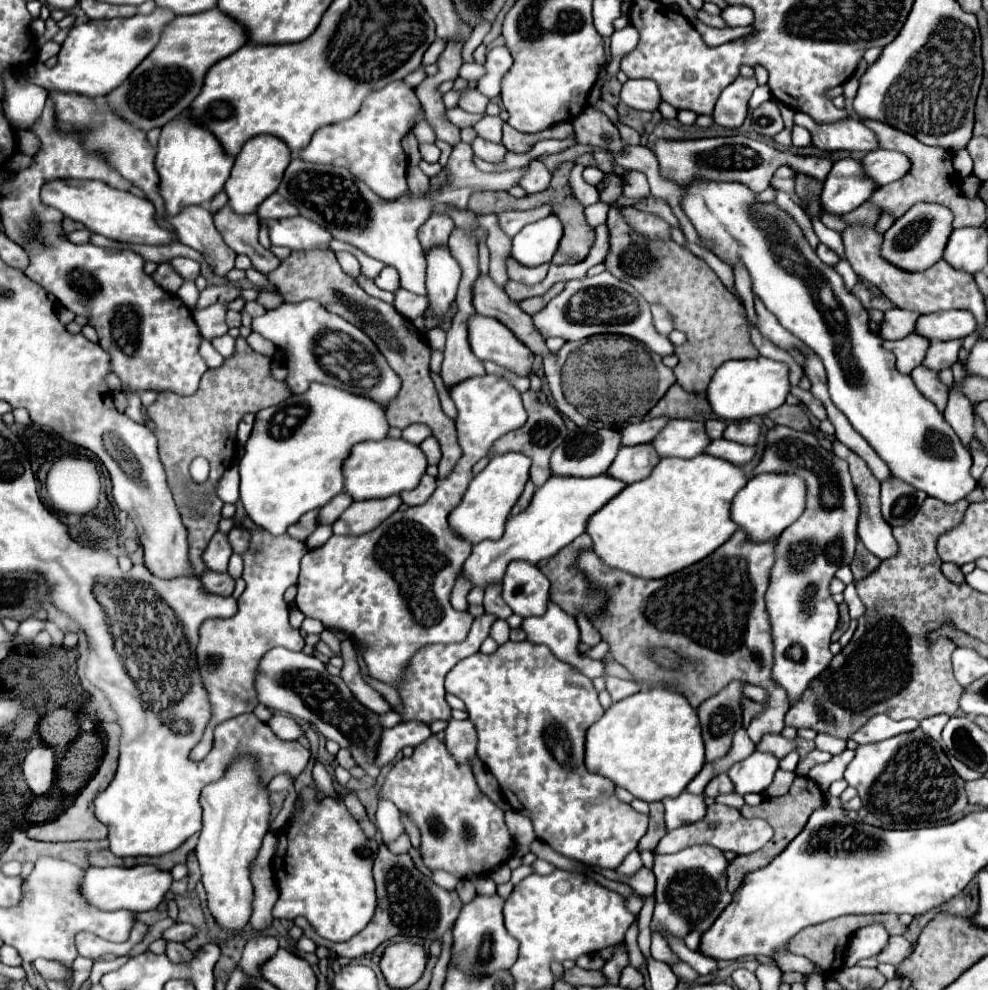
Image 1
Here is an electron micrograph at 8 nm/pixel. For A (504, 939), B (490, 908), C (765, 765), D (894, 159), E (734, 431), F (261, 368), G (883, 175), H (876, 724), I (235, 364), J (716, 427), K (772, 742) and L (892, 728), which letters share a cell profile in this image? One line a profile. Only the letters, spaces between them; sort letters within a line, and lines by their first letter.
A B
C
D G
E
F I
H L
J
K

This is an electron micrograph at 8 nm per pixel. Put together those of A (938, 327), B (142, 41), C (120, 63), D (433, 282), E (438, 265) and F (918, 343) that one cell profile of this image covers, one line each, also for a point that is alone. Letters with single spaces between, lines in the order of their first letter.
A
B C
D E
F

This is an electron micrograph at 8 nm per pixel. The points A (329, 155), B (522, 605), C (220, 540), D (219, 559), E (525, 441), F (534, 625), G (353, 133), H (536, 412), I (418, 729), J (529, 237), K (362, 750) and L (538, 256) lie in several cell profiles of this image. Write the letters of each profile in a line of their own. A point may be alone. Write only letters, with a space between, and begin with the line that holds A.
A G
B
C D
E H
F
I
J L
K

